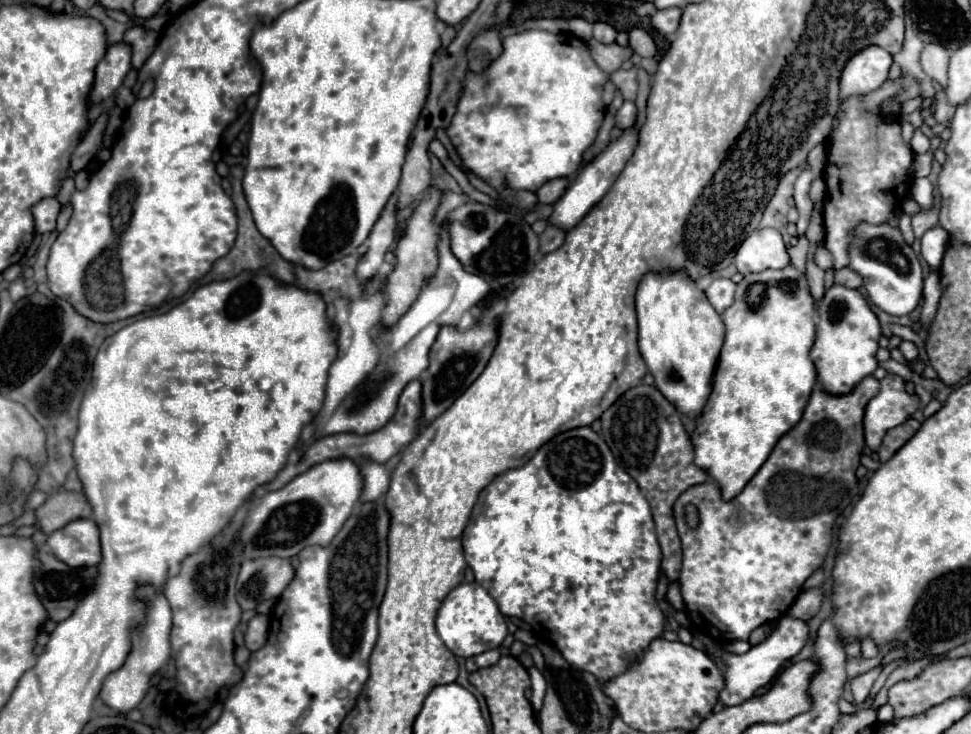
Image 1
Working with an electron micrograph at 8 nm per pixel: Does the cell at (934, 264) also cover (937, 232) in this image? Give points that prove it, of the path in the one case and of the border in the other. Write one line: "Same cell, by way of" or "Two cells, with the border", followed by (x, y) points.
Same cell, by way of (937, 248)

